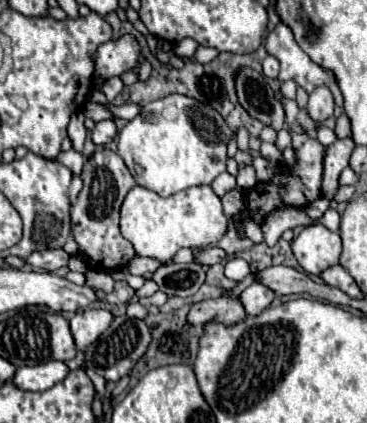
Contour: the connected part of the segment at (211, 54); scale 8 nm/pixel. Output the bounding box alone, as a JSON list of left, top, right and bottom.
[195,46,219,64]

